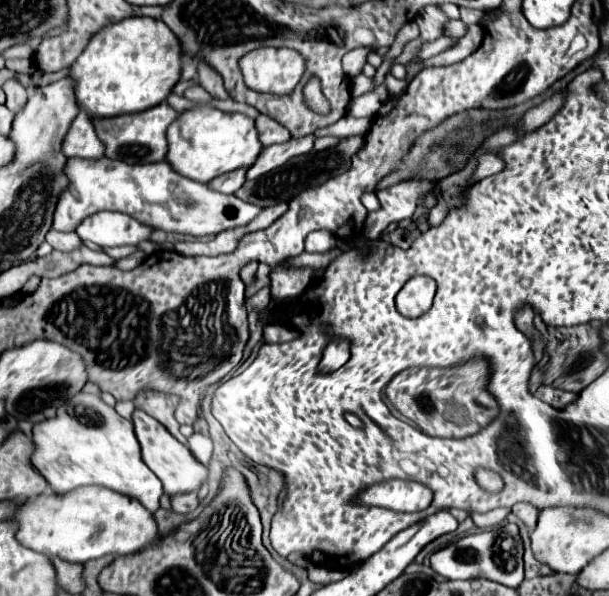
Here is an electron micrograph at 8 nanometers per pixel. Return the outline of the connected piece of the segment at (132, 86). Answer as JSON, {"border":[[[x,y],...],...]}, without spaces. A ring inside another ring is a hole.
{"border":[[[131,17],[101,29],[87,45],[79,61],[71,65],[75,95],[81,109],[91,117],[139,113],[159,105],[181,77],[179,39],[157,19]]]}

